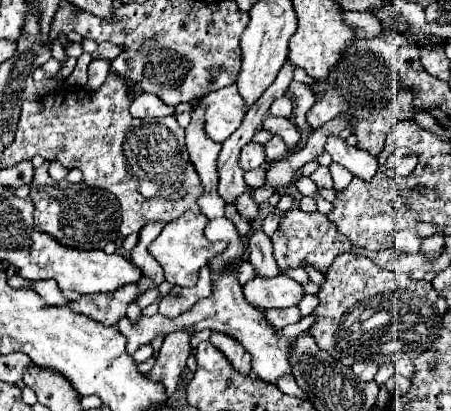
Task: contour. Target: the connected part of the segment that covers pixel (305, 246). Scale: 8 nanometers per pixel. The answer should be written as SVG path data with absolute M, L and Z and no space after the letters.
M291 209L291 211L283 213L283 221L281 221L279 229L275 231L275 239L277 239L277 265L279 265L279 269L299 267L301 261L307 261L317 271L325 271L333 263L333 259L343 251L365 255L365 257L373 259L375 265L387 269L387 249L385 251L365 251L365 249L349 243L349 239L345 239L345 235L341 235L337 231L337 227L333 227L333 221L329 221L327 215L321 215L319 211L305 213L301 209Z

